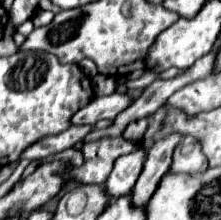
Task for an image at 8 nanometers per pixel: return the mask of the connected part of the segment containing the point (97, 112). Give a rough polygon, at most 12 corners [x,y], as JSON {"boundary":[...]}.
{"boundary":[[125,94],[93,98],[71,116],[73,126],[113,120],[131,104]]}

